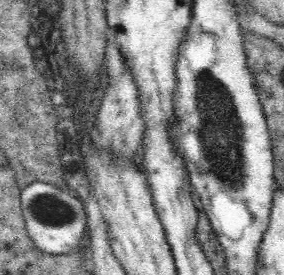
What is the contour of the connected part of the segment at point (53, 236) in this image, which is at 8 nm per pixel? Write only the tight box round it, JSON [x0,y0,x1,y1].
[21,181,87,255]

